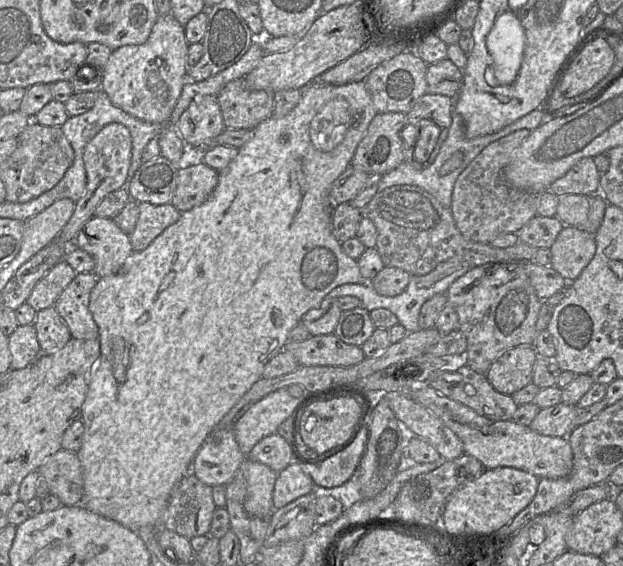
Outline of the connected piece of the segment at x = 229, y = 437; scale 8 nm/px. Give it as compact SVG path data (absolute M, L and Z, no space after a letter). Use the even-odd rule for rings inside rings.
M233 428L215 429L197 452L190 473L211 487L227 485L246 457Z

